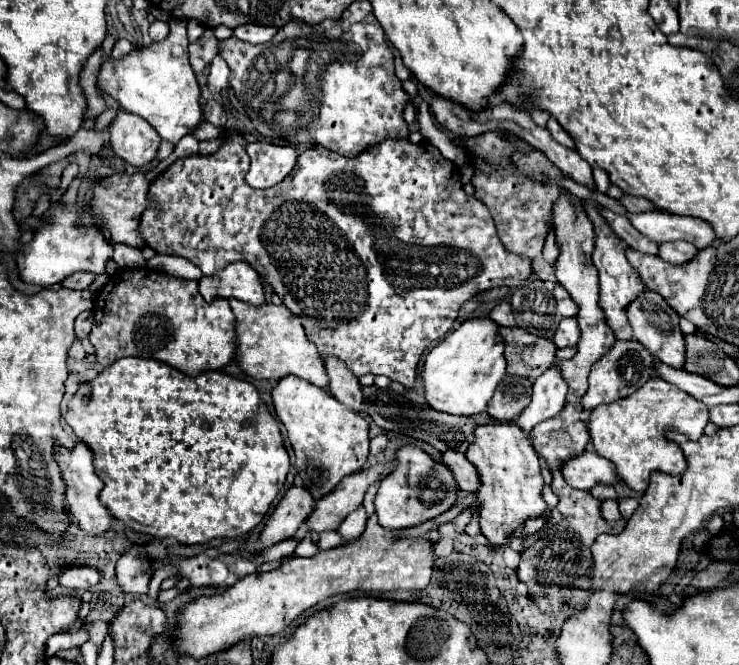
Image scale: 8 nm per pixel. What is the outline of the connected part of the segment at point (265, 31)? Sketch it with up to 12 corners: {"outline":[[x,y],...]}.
{"outline":[[242,25],[234,35],[244,41],[266,43],[278,27]]}

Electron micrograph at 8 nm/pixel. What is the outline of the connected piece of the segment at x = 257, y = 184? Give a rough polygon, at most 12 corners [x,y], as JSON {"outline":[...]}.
{"outline":[[250,143],[246,183],[268,189],[296,163],[296,149]]}

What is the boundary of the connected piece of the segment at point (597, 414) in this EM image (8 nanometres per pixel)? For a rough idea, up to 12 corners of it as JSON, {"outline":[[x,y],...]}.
{"outline":[[662,377],[592,409],[594,449],[642,493],[686,469],[666,433],[702,437],[709,408]]}

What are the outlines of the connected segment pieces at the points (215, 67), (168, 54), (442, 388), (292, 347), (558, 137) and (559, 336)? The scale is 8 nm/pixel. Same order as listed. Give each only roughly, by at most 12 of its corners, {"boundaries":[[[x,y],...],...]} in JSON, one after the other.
{"boundaries":[[[222,59],[210,63],[208,91],[222,95],[228,87],[228,65]],[[186,21],[108,57],[98,87],[178,143],[202,121]],[[490,317],[466,319],[428,353],[426,401],[486,411],[508,367]],[[228,299],[236,361],[256,379],[326,387],[324,361],[284,305]],[[548,119],[552,139],[564,147],[574,147],[572,137],[556,123]],[[574,317],[560,321],[556,347],[576,345],[580,329]]]}

